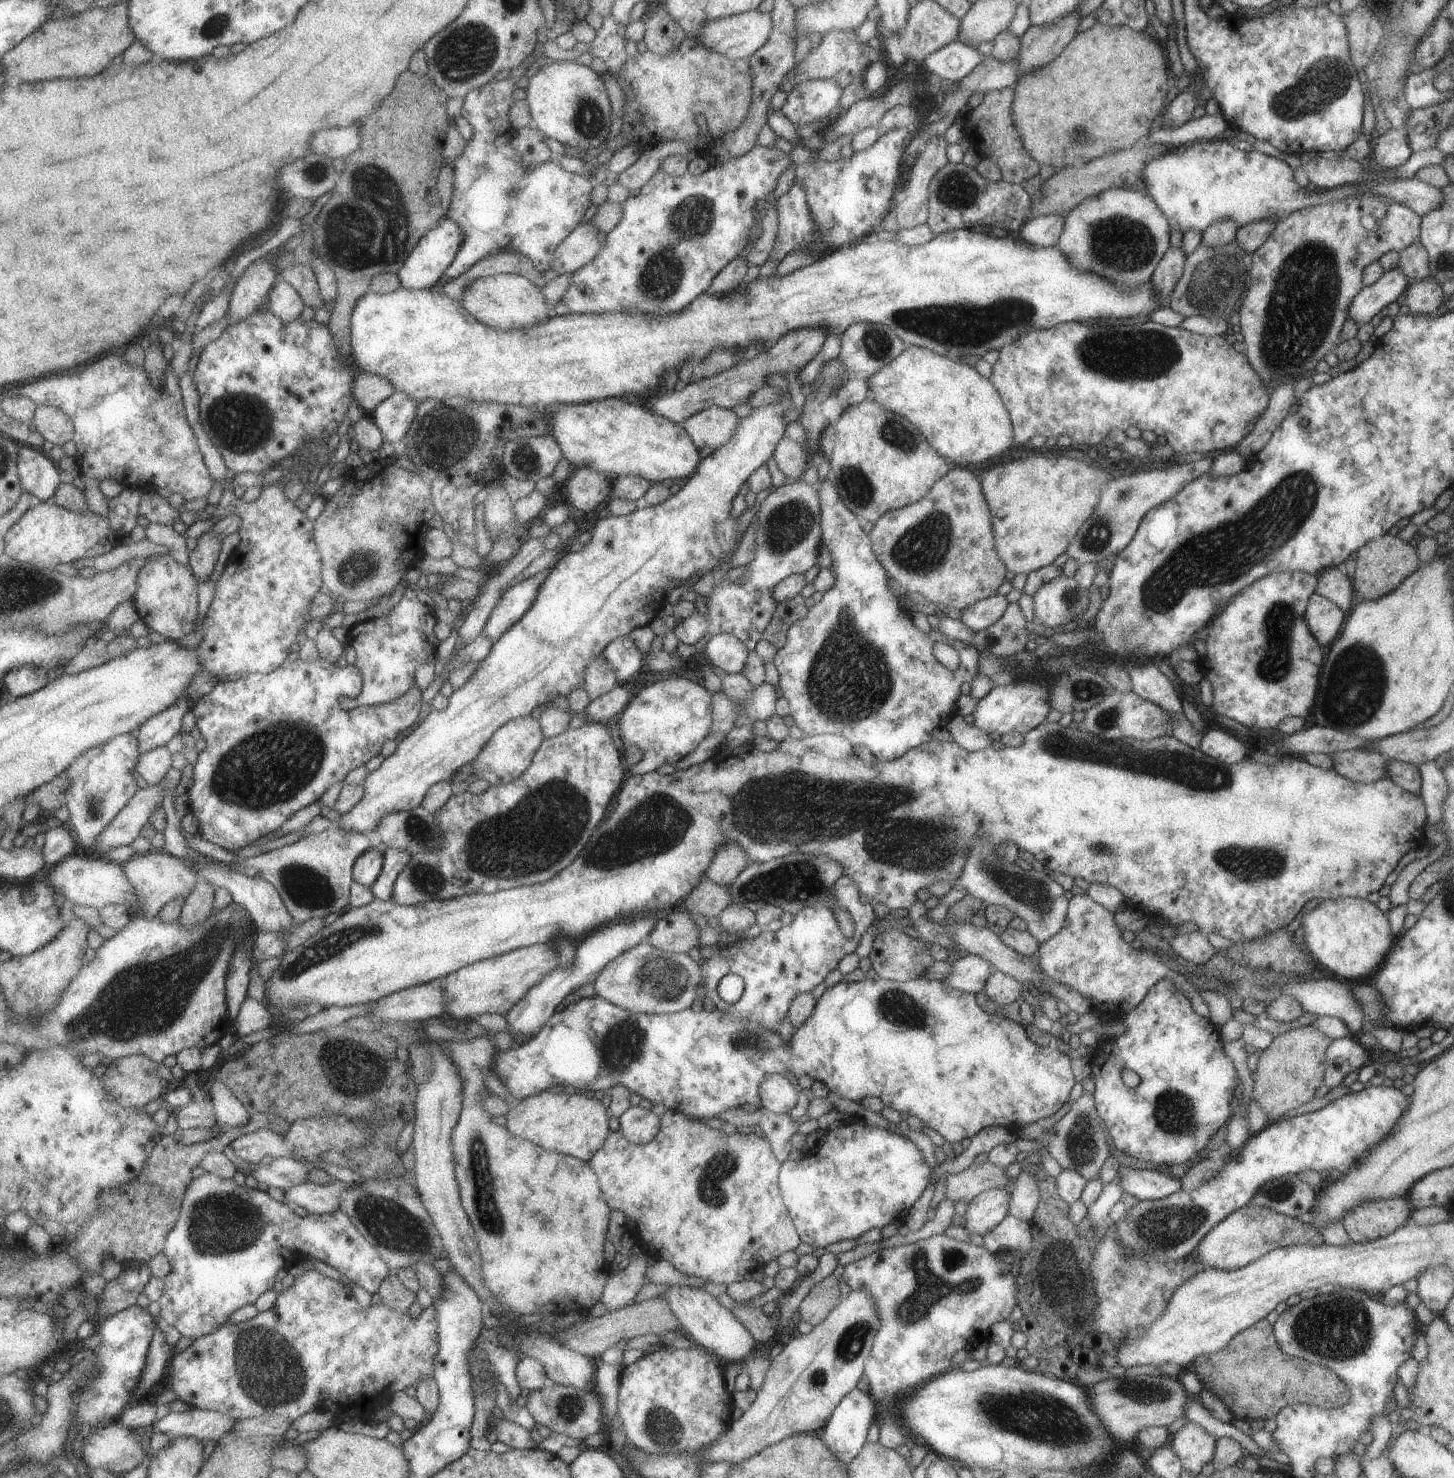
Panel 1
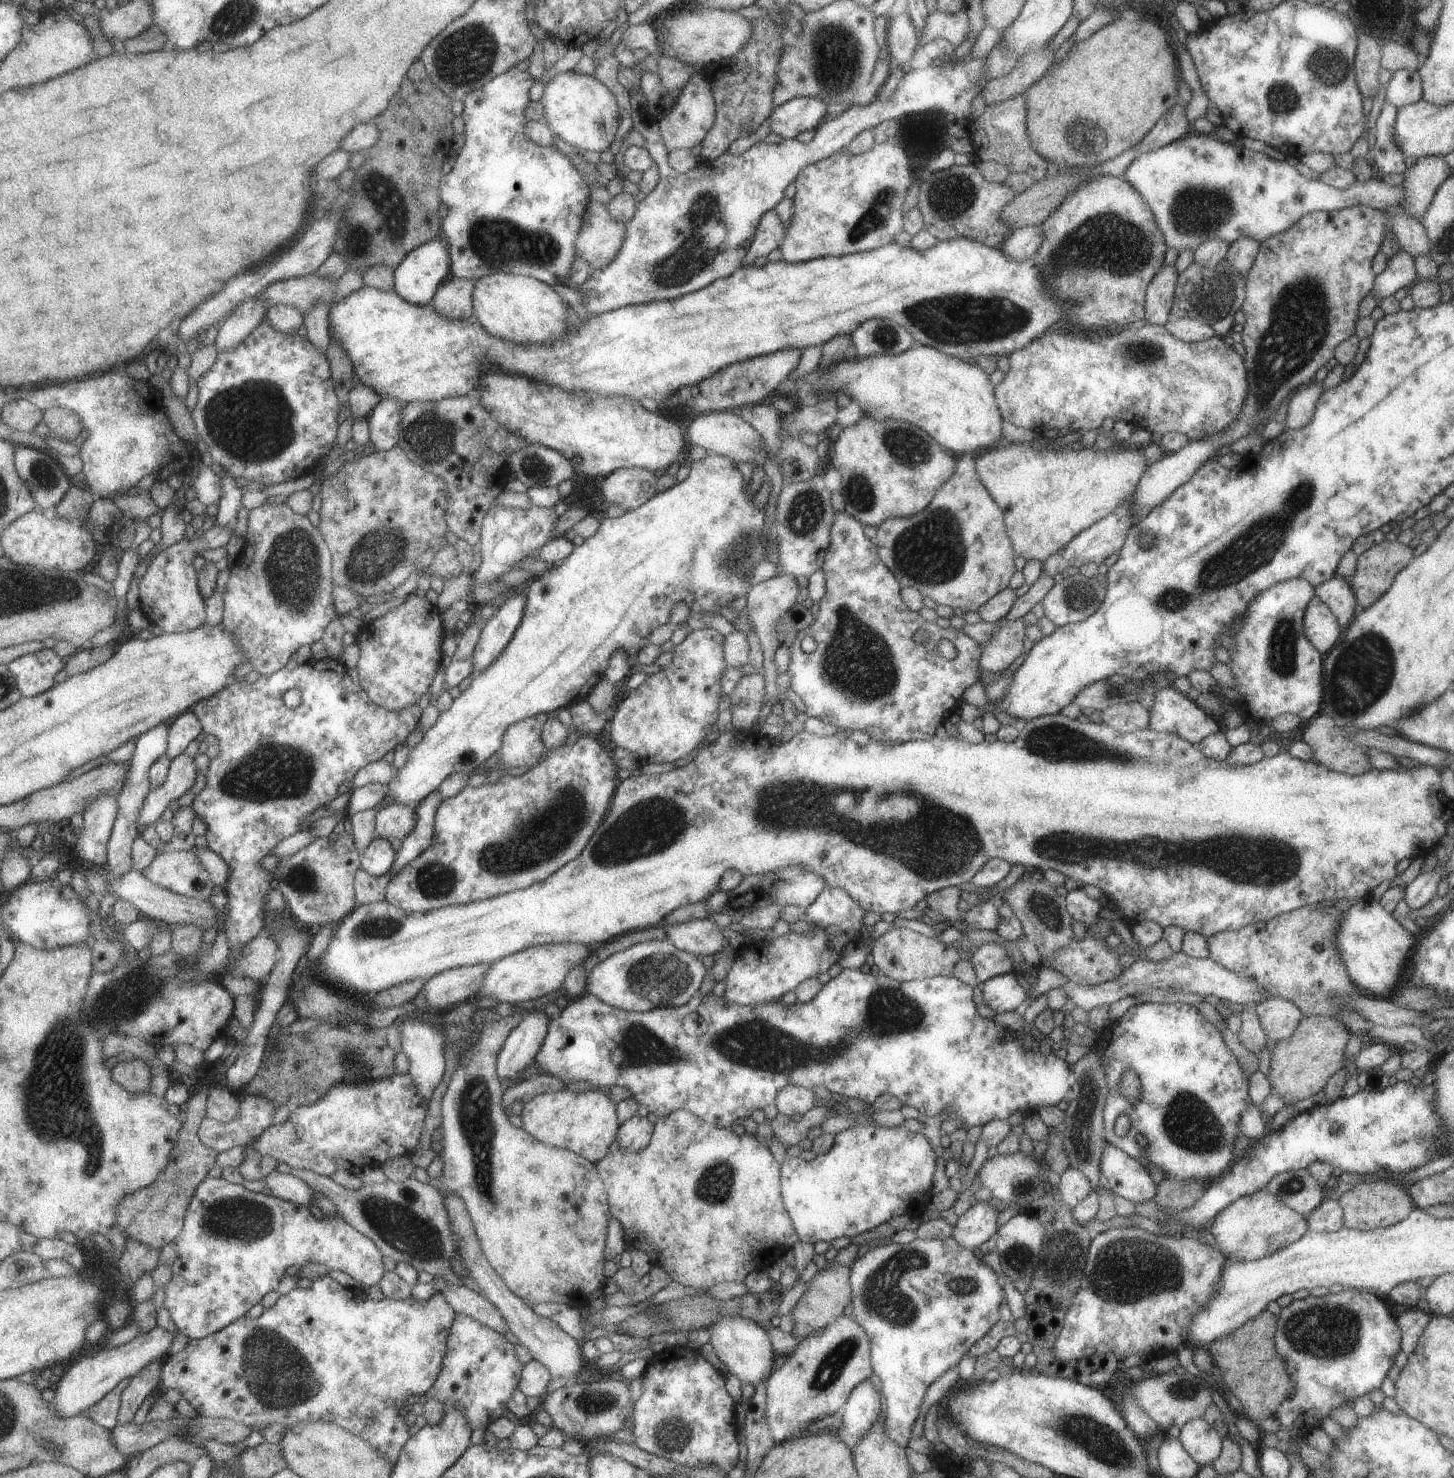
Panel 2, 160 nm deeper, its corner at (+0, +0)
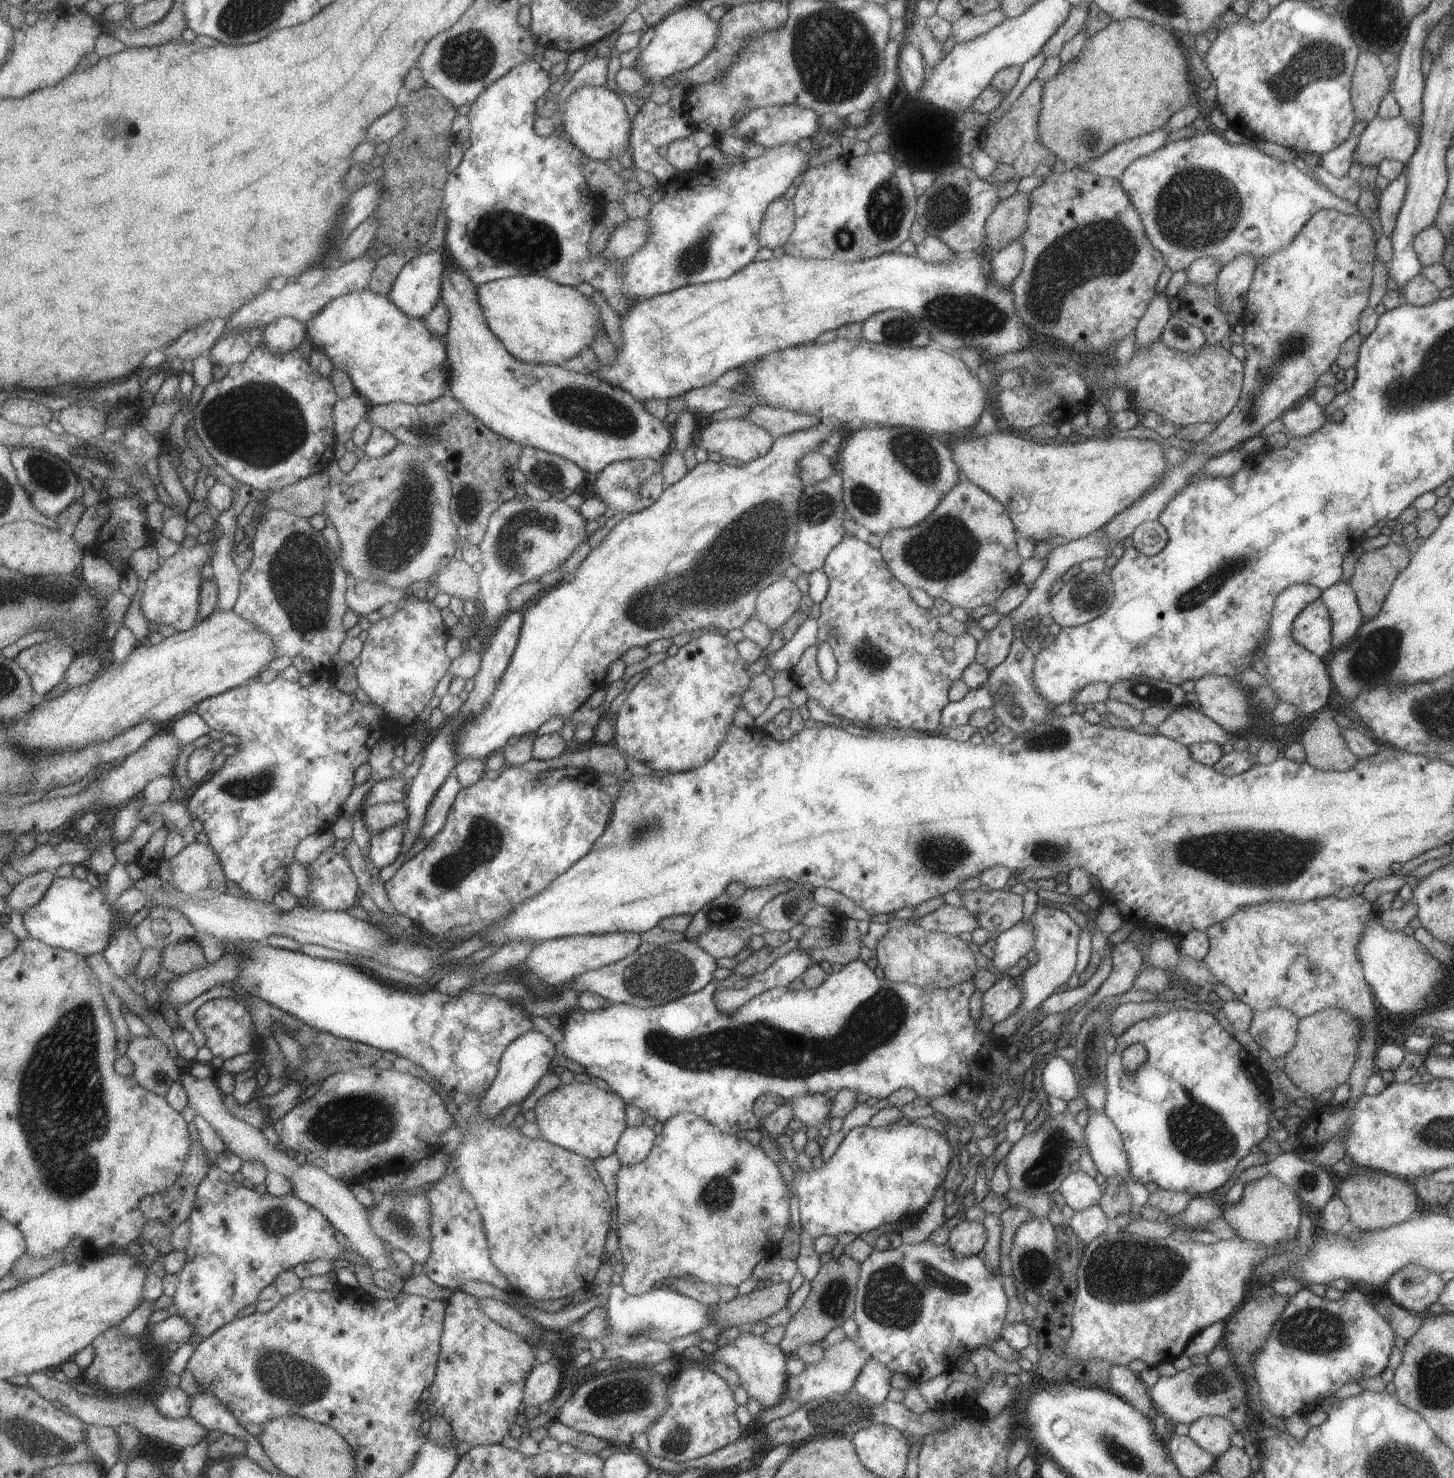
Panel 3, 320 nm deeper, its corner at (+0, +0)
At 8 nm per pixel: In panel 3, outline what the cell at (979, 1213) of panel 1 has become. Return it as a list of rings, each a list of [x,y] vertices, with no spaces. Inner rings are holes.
[[[961,1217],[960,1221],[950,1228],[946,1243],[956,1255],[968,1257],[982,1250],[985,1241],[983,1225]]]

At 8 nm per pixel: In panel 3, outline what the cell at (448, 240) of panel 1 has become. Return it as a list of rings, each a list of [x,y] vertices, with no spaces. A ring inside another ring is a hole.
[[[441,249],[413,255],[413,260],[401,271],[389,298],[411,318],[426,319],[442,301],[443,273],[446,271]]]

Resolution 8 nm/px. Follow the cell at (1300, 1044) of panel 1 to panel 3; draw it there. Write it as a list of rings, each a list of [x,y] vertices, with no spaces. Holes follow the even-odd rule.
[[[1324,1008],[1300,1018],[1295,1044],[1284,1056],[1283,1072],[1297,1088],[1307,1092],[1311,1100],[1317,1102],[1317,1108],[1324,1108],[1319,1095],[1326,1090],[1334,1091],[1347,1082],[1361,1034],[1360,1022],[1340,1008]]]

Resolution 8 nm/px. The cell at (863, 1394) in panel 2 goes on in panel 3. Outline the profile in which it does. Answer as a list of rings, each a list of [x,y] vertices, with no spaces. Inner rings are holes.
[[[869,1356],[860,1368],[853,1388],[869,1404],[881,1404],[889,1392],[892,1372],[878,1360]]]

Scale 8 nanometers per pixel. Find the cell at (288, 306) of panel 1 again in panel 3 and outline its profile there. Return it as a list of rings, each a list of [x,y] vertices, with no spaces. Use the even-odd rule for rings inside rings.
[[[281,317],[263,329],[262,342],[276,355],[299,349],[305,339],[308,339],[306,323],[293,317]]]

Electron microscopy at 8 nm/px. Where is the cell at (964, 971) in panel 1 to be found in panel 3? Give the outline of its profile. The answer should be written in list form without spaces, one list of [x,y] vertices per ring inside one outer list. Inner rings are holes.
[[[1031,920],[1029,921],[1021,921],[1017,924],[1011,926],[1006,931],[1003,931],[1001,934],[998,934],[996,938],[996,943],[994,947],[994,956],[991,959],[995,968],[999,971],[993,971],[995,973],[1002,974],[1013,964],[1016,964],[1017,960],[1022,956],[1026,956],[1029,950],[1033,949],[1034,943],[1034,928],[1031,924]]]

